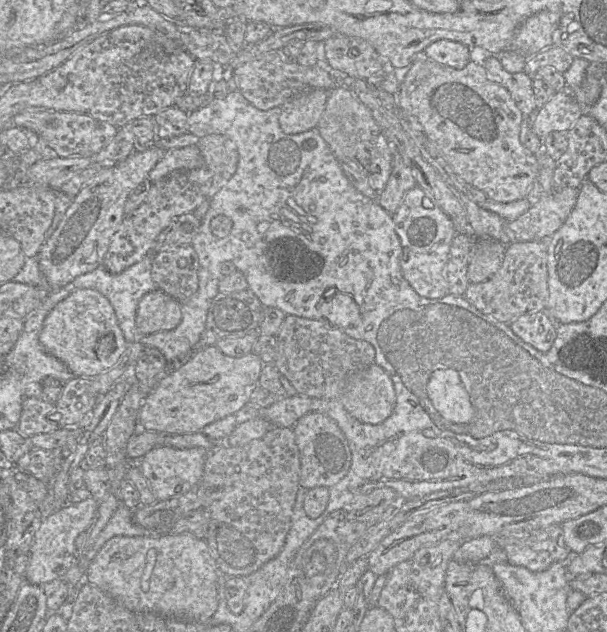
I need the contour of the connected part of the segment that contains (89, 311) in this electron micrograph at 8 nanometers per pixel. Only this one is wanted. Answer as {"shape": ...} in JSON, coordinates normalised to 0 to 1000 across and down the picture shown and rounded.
{"shape":[[[155,457],[125,459],[97,478],[74,503],[64,540],[79,559],[112,581],[122,597],[158,597],[186,582],[211,547],[185,483]]]}

